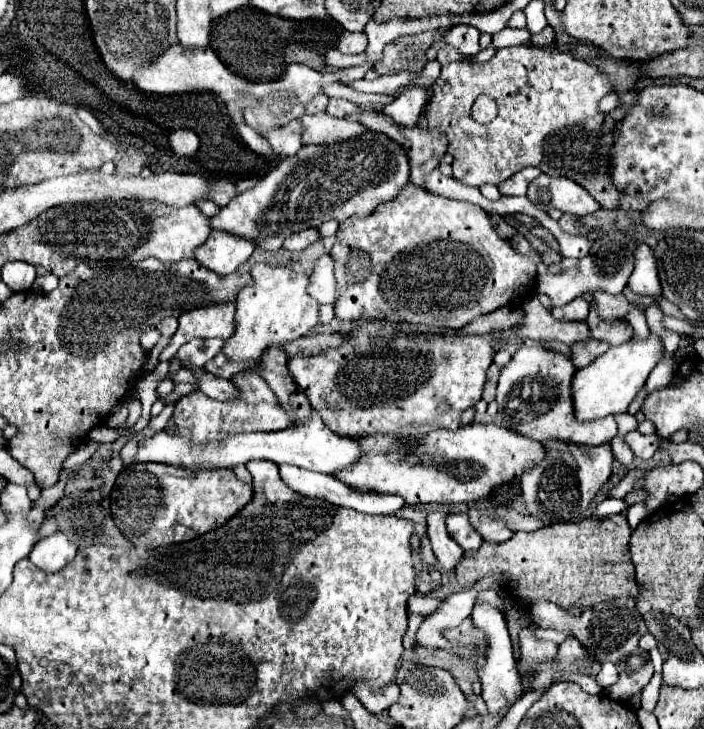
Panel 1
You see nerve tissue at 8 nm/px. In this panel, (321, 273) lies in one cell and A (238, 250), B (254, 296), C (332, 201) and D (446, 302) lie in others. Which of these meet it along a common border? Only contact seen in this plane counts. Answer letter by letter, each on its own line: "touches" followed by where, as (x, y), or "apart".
A: apart
B: touches (309, 294)
C: apart
D: touches (334, 278)

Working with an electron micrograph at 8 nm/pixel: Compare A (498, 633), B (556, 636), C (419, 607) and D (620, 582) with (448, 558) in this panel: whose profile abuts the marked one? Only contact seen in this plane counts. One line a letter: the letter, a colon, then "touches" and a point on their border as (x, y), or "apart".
A: apart
B: apart
C: apart
D: touches (458, 563)

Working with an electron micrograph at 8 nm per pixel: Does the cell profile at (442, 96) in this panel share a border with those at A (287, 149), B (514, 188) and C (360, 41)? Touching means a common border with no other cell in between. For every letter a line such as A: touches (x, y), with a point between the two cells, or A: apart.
A: apart
B: touches (520, 171)
C: apart

